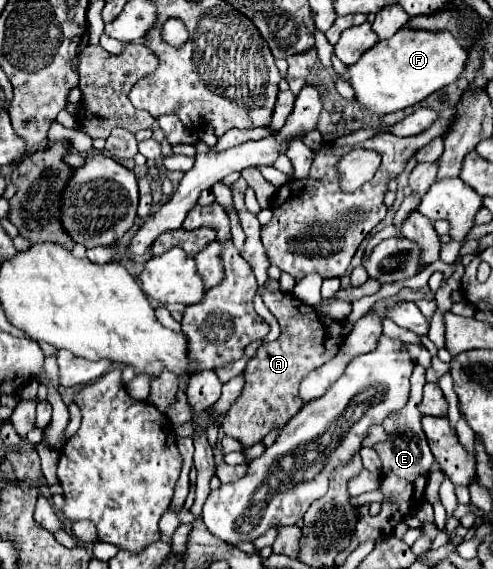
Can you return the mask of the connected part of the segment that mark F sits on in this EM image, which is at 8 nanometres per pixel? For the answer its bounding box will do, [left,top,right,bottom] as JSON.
[349,26,469,114]

